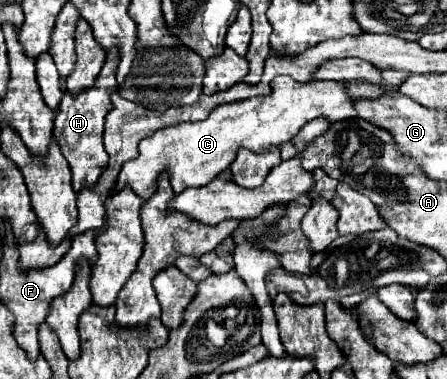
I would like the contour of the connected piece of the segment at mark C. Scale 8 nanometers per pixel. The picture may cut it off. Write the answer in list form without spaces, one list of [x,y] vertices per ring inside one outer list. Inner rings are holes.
[[[383,69],[381,83],[369,83],[363,79],[339,83],[339,81],[295,81],[289,75],[277,75],[271,81],[271,95],[251,97],[235,103],[225,103],[215,107],[205,121],[199,123],[181,123],[175,127],[165,127],[151,137],[139,143],[139,157],[131,159],[121,167],[115,191],[123,189],[131,183],[131,189],[141,199],[151,199],[157,187],[157,177],[161,171],[169,173],[169,181],[173,191],[179,195],[189,187],[203,187],[211,183],[221,171],[225,171],[233,159],[237,149],[243,145],[249,151],[269,151],[271,147],[283,145],[293,139],[299,129],[317,119],[325,117],[329,123],[337,123],[343,119],[355,117],[355,99],[379,99],[391,91],[399,91],[401,83],[409,77],[405,71]]]

